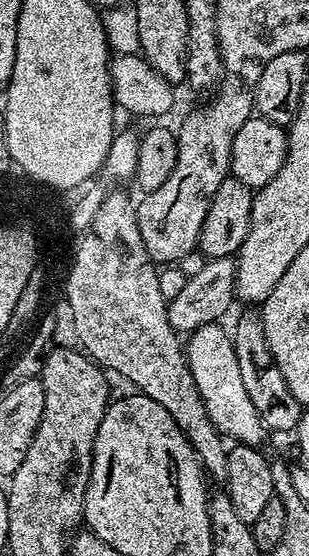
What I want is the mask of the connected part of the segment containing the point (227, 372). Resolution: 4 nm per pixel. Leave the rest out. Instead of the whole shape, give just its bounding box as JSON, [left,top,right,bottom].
[184,323,268,446]

